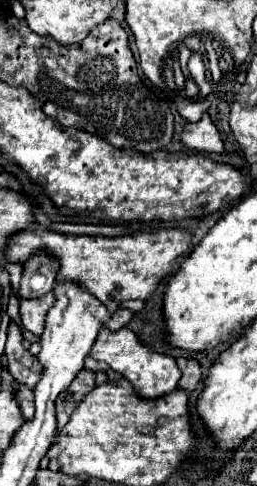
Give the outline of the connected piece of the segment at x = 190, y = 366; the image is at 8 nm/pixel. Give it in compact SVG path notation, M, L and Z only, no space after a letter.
M179 357L177 359L177 365L183 373L181 381L179 381L179 389L191 393L197 389L199 381L201 381L201 369L199 369L199 363L195 359L185 359L185 357Z

